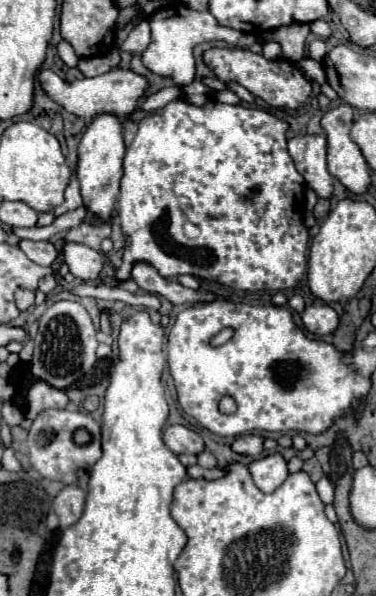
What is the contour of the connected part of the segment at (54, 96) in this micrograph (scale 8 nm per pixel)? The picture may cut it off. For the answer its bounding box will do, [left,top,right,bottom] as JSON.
[39,68,149,122]

